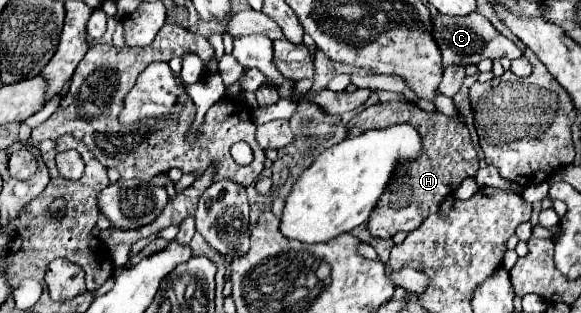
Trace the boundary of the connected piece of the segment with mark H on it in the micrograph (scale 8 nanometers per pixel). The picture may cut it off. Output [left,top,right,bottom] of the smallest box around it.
[349,101,479,237]

